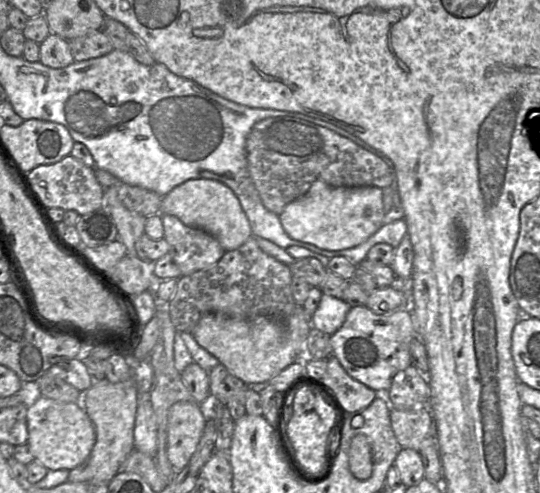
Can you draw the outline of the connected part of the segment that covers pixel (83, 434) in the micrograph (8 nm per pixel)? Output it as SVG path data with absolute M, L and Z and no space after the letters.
M33 393L26 419L30 451L48 470L71 471L88 460L96 442L96 432L83 401L62 403Z

